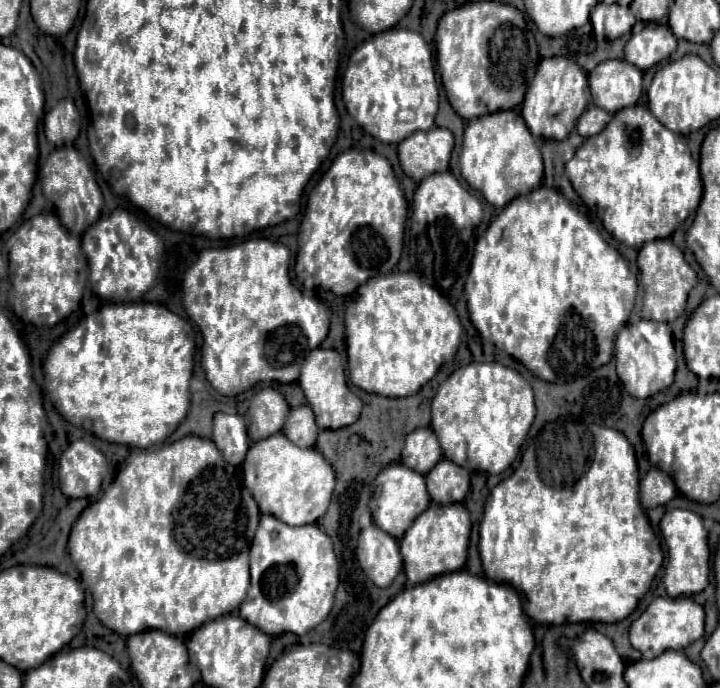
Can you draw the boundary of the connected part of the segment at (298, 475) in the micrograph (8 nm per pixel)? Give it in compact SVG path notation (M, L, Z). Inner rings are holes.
M282 432L254 442L244 460L244 484L262 514L272 514L290 526L314 524L328 510L334 490L334 470L316 448L298 448Z

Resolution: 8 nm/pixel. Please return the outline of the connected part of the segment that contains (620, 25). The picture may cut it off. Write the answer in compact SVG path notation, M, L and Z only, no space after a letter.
M612 4L612 6L606 6L610 12L606 14L606 24L604 24L604 32L608 32L606 34L606 38L608 40L614 40L614 38L618 38L618 36L622 36L622 34L626 34L626 32L630 32L630 28L634 26L634 22L636 22L636 18L632 16L632 12L628 10L628 8L622 8L622 6L618 6L618 4Z

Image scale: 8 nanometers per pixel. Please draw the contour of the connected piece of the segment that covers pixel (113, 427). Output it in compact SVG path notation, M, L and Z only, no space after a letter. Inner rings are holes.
M150 302L135 303L109 303L104 304L98 312L84 316L79 323L71 330L66 332L54 346L50 348L46 362L44 362L44 394L46 398L54 404L54 408L74 426L78 428L90 428L94 436L100 440L108 440L114 444L126 444L132 448L148 448L152 444L164 442L176 428L178 424L186 418L186 412L190 408L190 378L193 374L193 356L195 353L194 330L192 324L186 322L184 318L176 316L165 306Z

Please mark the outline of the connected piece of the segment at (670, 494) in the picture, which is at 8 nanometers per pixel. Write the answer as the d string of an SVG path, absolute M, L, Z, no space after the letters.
M650 468L650 472L640 481L640 502L642 508L656 508L670 502L676 496L674 480L660 468Z

